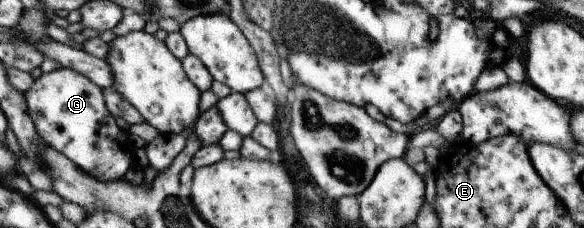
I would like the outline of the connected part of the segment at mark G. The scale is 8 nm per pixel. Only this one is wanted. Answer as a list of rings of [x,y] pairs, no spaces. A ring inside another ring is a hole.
[[[62,67],[51,72],[42,73],[36,79],[34,88],[30,88],[26,94],[26,102],[30,110],[30,116],[36,124],[38,134],[42,136],[46,145],[52,146],[62,152],[69,160],[72,160],[80,169],[84,169],[92,177],[103,182],[117,182],[123,180],[128,170],[135,166],[130,134],[120,129],[116,124],[116,118],[110,113],[105,102],[106,93],[100,89],[88,77],[75,72],[72,68]]]

